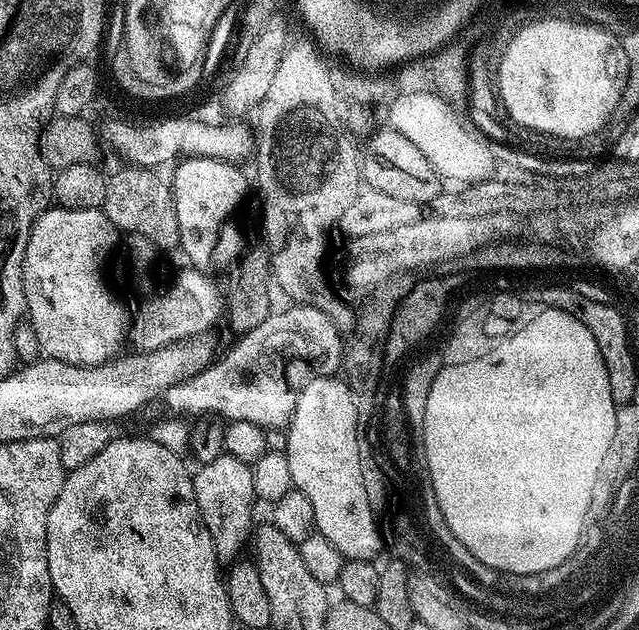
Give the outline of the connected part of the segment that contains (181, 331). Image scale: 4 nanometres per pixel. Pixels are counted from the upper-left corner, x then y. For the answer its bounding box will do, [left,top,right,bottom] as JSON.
[127,266,223,353]

